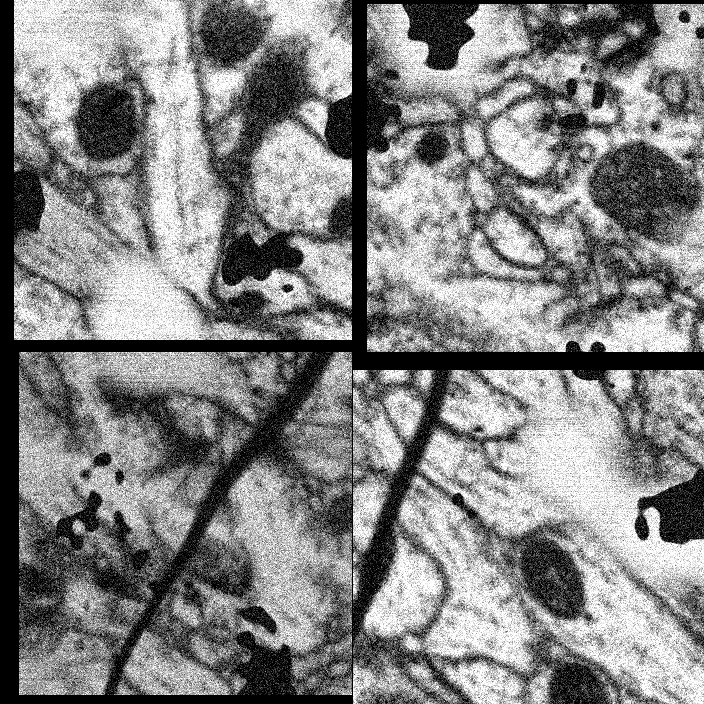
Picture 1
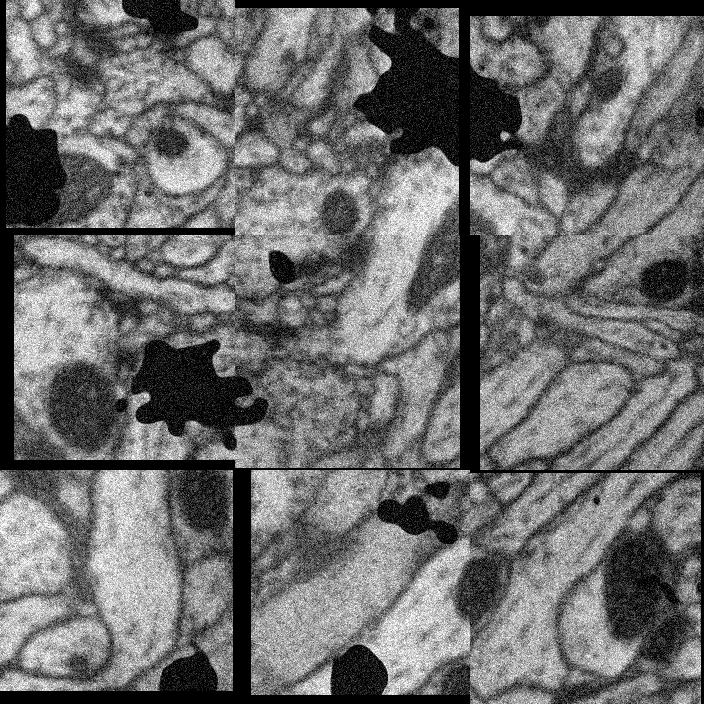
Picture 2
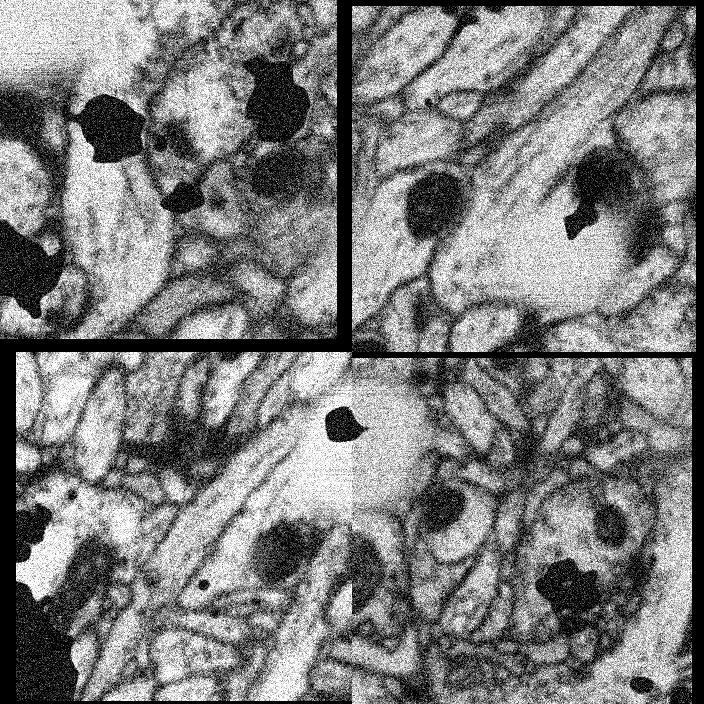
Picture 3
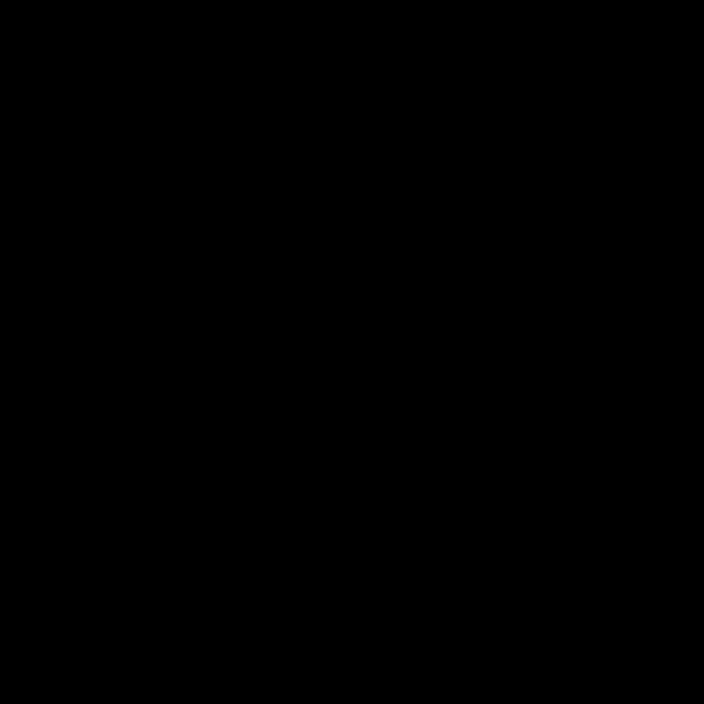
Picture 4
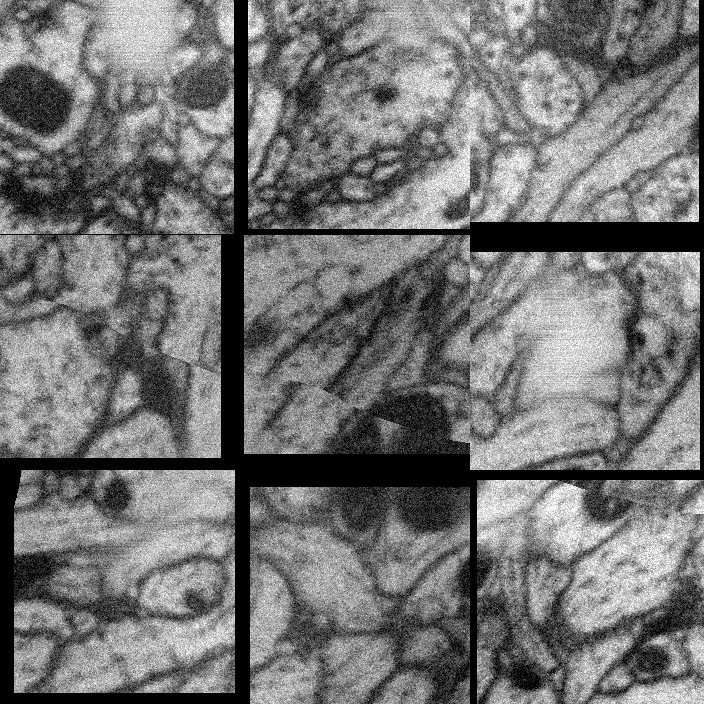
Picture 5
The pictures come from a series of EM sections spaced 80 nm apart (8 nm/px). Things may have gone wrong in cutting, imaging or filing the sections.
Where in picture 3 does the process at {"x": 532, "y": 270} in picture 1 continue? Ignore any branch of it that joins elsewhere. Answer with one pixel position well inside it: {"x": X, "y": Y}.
{"x": 498, "y": 619}

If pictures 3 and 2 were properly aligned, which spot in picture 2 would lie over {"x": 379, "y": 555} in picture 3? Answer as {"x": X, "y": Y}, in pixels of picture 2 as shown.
{"x": 103, "y": 176}

